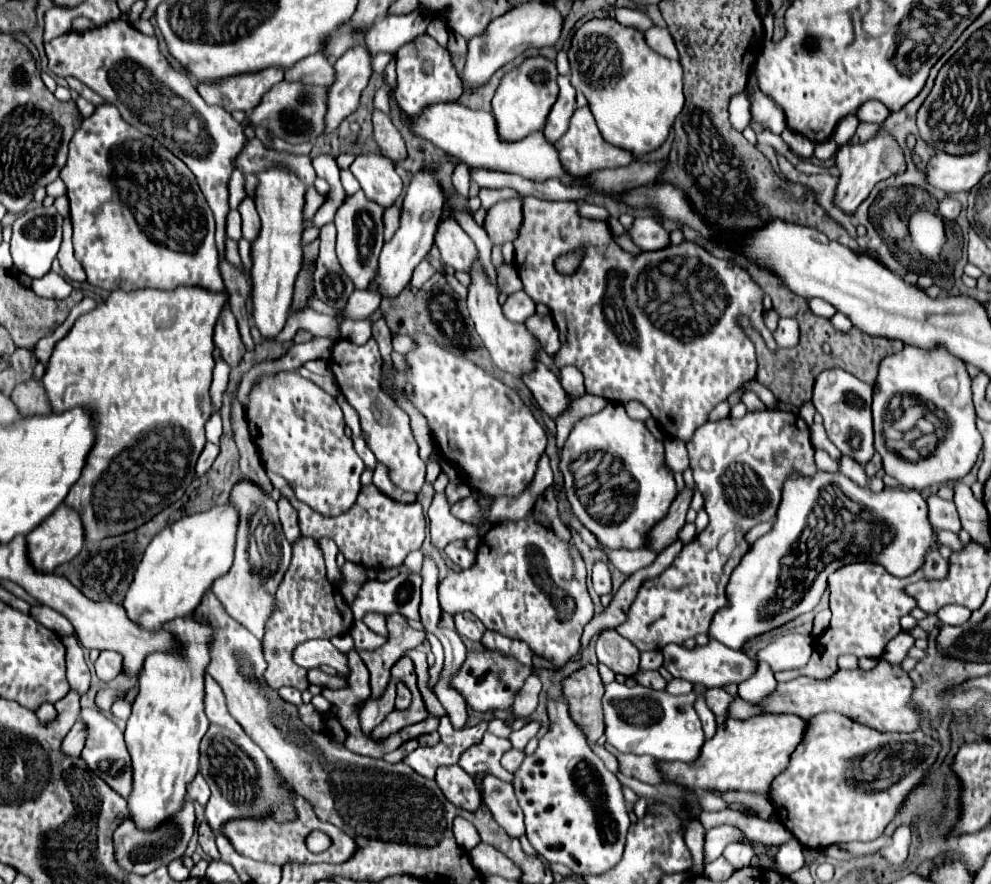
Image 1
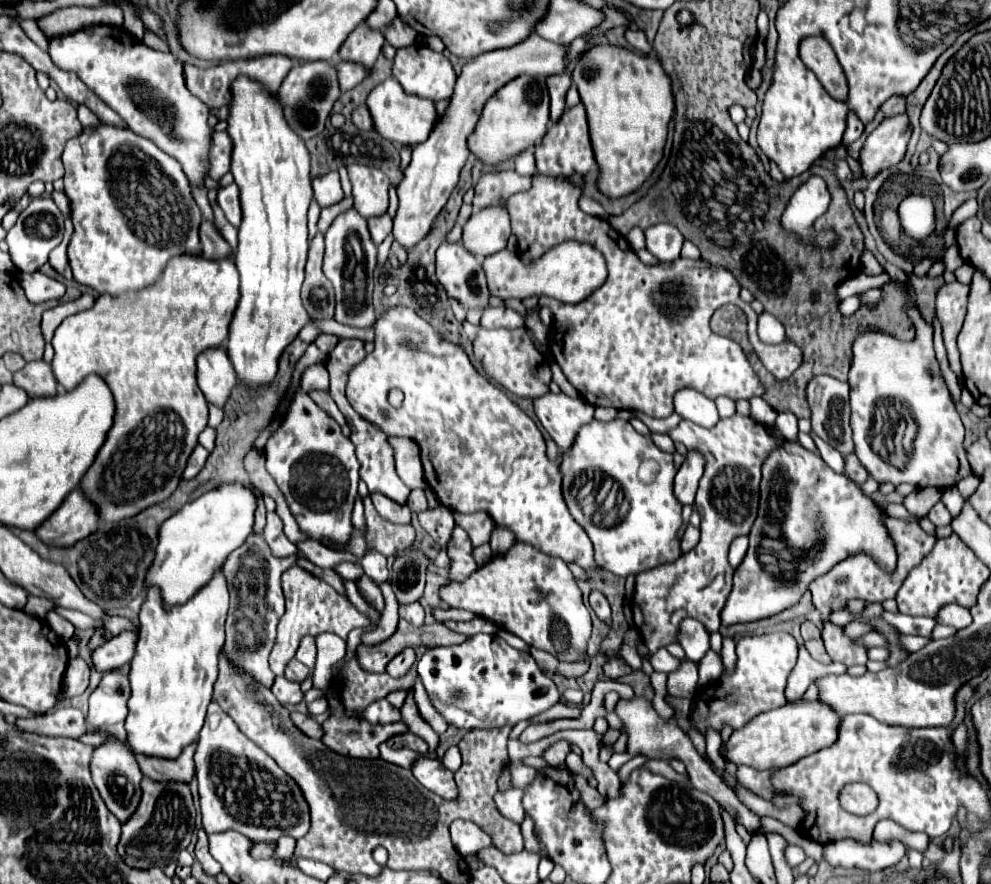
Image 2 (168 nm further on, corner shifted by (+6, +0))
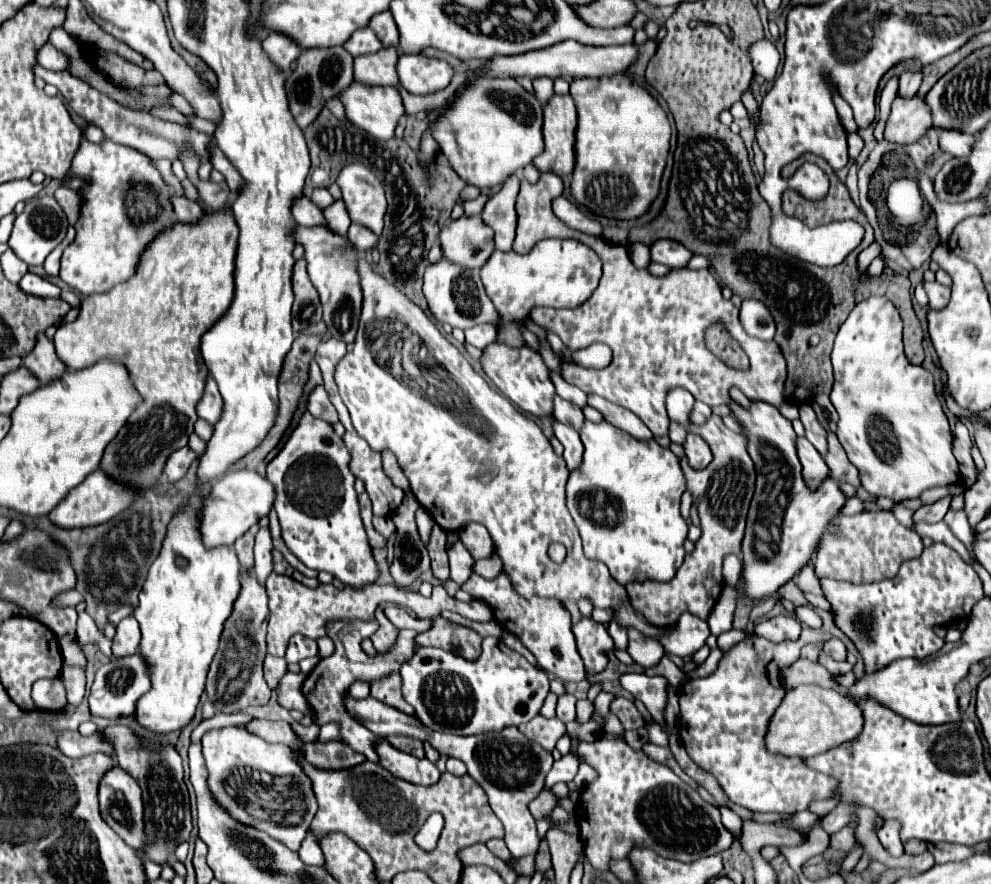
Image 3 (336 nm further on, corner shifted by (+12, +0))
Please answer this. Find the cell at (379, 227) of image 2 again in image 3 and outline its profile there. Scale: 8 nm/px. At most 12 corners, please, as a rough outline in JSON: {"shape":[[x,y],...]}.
{"shape":[[356,223],[348,229],[348,239],[358,253],[372,249],[378,241],[372,231]]}

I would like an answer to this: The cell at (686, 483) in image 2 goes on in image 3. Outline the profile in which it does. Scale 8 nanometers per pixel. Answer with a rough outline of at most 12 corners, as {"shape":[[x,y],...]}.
{"shape":[[688,433],[684,449],[692,469],[704,469],[712,451],[700,435]]}

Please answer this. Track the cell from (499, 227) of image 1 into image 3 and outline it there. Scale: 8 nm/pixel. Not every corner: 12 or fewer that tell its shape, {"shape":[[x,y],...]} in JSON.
{"shape":[[460,217],[440,231],[442,257],[480,269],[494,231]]}

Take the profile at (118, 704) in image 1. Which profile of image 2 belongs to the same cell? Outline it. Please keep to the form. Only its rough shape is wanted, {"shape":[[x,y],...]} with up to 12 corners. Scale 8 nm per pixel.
{"shape":[[110,671],[90,695],[86,733],[126,719],[128,677]]}

